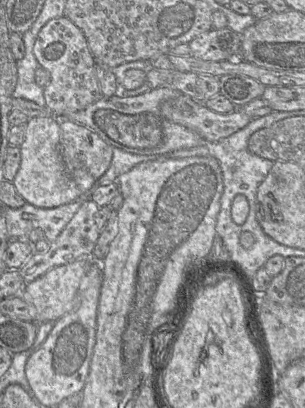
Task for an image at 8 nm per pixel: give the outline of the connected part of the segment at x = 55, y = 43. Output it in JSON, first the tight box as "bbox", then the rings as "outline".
{"bbox":[34,16,103,120],"outline":[[[66,16],[49,20],[40,30],[34,44],[34,55],[39,66],[51,75],[50,83],[44,87],[46,107],[58,120],[85,109],[103,95],[96,74],[96,61],[90,51],[86,37]]]}

